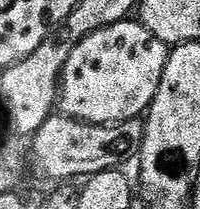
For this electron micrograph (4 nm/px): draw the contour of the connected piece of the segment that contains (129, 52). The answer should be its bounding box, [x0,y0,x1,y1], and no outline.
[57,19,169,125]

